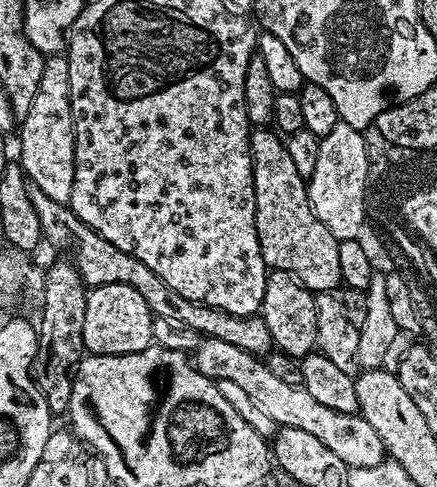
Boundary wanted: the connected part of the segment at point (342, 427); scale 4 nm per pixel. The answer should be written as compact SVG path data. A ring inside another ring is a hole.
M204 338L193 352L193 362L205 377L213 380L224 378L241 385L252 401L279 427L305 429L305 433L317 437L317 441L323 442L332 453L337 453L337 457L341 457L348 467L368 467L383 462L385 452L381 437L377 437L377 429L373 429L373 425L369 425L362 415L337 413L337 409L320 405L303 386L287 385L270 372L262 358L250 355L245 349L229 345L229 341Z

